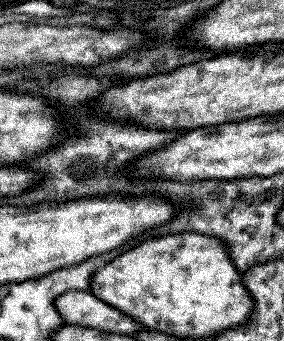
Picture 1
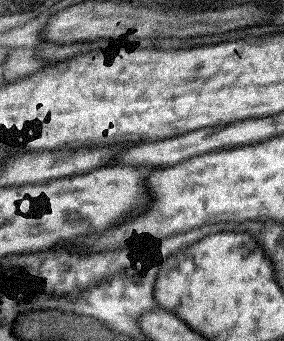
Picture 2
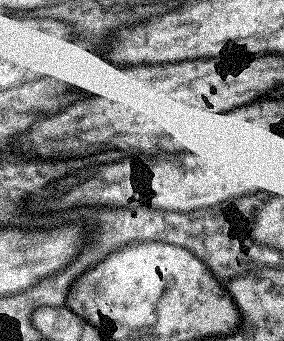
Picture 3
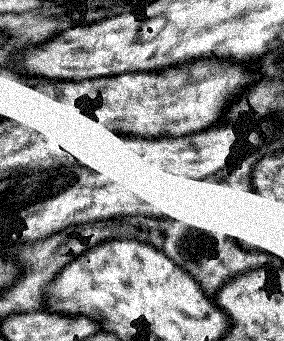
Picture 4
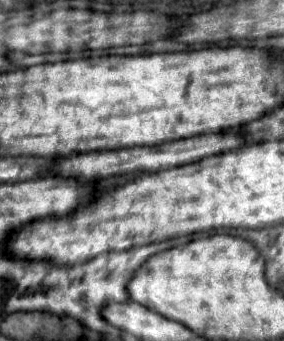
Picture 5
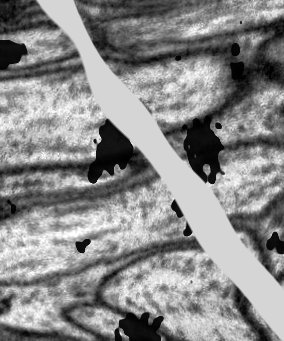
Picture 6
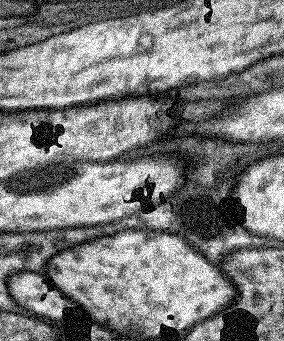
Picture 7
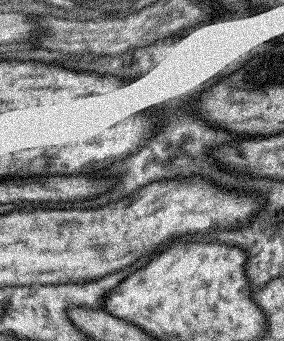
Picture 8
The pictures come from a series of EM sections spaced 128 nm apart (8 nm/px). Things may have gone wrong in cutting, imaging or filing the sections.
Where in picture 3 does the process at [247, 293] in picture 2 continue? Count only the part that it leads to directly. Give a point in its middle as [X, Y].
[164, 294]

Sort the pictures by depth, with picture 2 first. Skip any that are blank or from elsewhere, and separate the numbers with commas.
2, 5, 6, 8, 1, 3, 4, 7

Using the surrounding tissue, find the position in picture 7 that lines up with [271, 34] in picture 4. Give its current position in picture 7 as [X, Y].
[246, 49]

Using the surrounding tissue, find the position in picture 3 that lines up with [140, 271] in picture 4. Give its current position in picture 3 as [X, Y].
[141, 267]

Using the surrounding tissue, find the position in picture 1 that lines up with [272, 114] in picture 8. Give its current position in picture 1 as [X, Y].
[265, 93]

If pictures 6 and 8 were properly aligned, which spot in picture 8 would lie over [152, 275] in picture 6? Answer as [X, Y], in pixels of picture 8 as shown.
[170, 279]

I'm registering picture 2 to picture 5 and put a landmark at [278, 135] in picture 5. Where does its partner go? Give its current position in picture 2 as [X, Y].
[281, 127]

